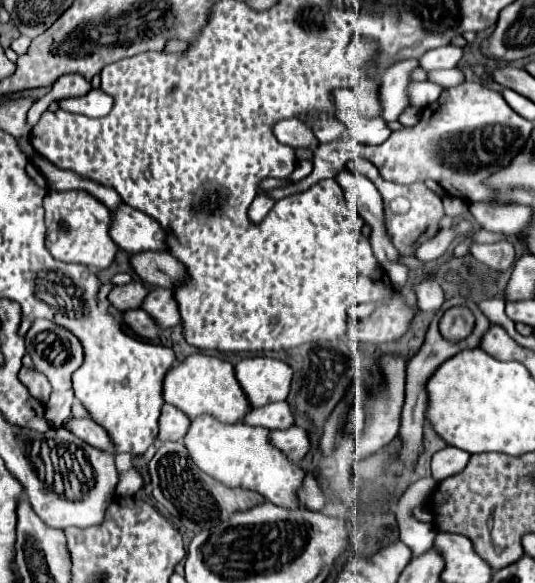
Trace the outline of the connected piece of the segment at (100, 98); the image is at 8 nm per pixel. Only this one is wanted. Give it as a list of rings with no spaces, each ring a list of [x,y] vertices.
[[[89,90],[85,96],[79,98],[63,98],[59,100],[59,108],[73,112],[73,114],[83,114],[89,118],[101,118],[111,110],[113,98],[107,96],[101,90]]]

